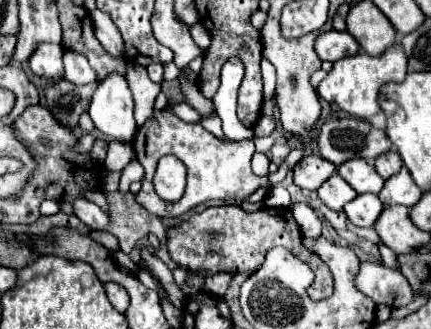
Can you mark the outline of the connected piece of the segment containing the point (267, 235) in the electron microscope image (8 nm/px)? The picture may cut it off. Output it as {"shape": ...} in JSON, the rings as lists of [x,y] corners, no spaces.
{"shape":[[[218,205],[208,207],[202,213],[194,213],[188,221],[180,223],[178,227],[170,227],[166,231],[166,247],[168,255],[176,265],[184,267],[190,273],[214,275],[226,272],[233,275],[244,273],[251,275],[258,270],[265,260],[266,251],[274,245],[282,245],[292,253],[300,253],[300,259],[316,273],[314,283],[308,287],[308,297],[312,301],[324,299],[332,295],[332,273],[326,263],[310,253],[302,245],[302,233],[296,225],[292,213],[288,209],[262,209],[256,213],[246,213],[240,205]]]}

